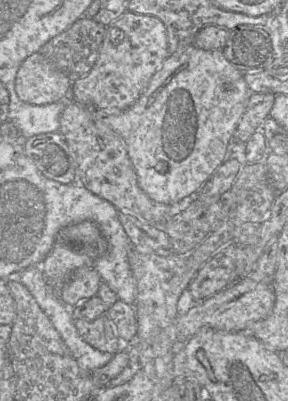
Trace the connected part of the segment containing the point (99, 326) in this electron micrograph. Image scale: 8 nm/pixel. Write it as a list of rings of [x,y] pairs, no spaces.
[[[106,315],[92,321],[75,319],[74,324],[83,340],[99,351],[114,355],[128,350],[128,344],[118,337],[112,321]]]

